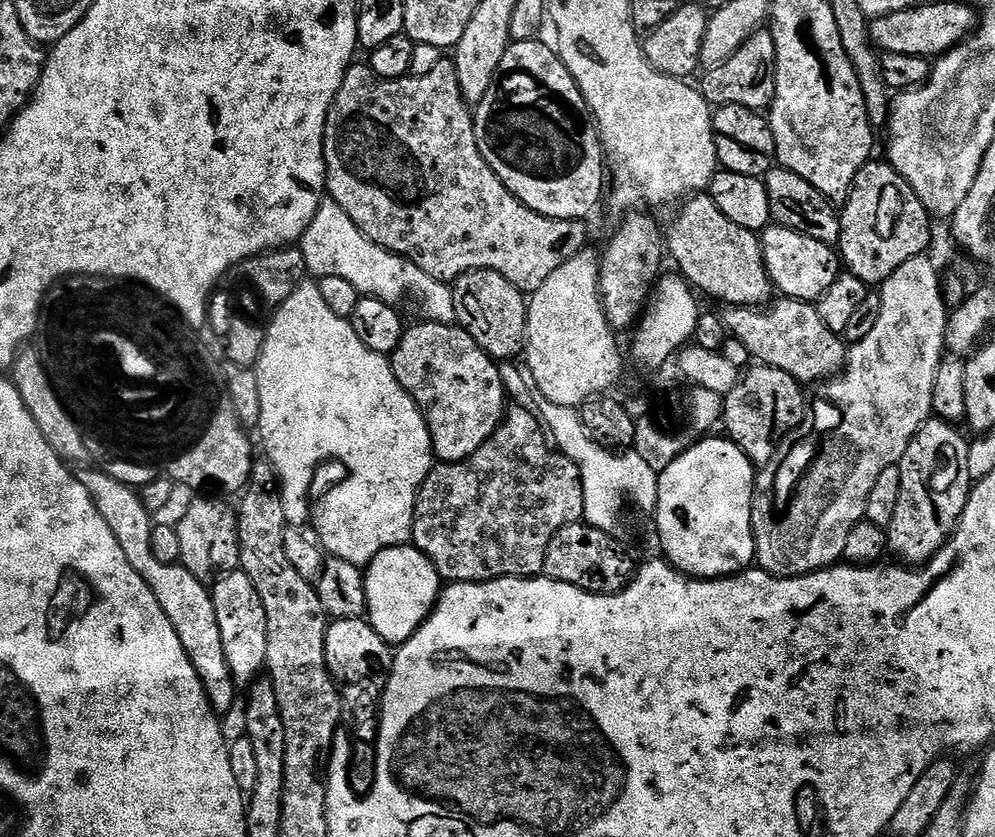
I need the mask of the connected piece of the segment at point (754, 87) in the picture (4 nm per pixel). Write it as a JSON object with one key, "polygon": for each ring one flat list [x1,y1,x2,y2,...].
{"polygon":[[771,27,759,28,735,54,722,62,722,66,709,68,703,75,698,87,708,104,716,108,746,106,757,110,767,109,774,98,776,81,776,51]]}

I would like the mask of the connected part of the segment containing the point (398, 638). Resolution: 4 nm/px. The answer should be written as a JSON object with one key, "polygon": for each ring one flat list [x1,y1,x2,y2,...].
{"polygon":[[408,544,387,548,382,554,375,556,366,566,364,585,366,586,366,602,368,603,366,619,374,630,378,630,381,638,393,646,405,644,424,625,425,620,431,616,436,601,440,599,442,591,440,575,430,562,430,558,424,552,419,552,415,546]]}

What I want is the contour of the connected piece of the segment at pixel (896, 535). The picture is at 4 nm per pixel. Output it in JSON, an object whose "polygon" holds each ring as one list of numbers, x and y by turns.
{"polygon":[[930,418,914,434,906,454,898,465,902,474,902,495,898,497,898,511,887,531,887,551,897,556,897,561,908,566,923,566,956,530,968,494,974,487,968,469,968,445,959,427,945,420]]}

